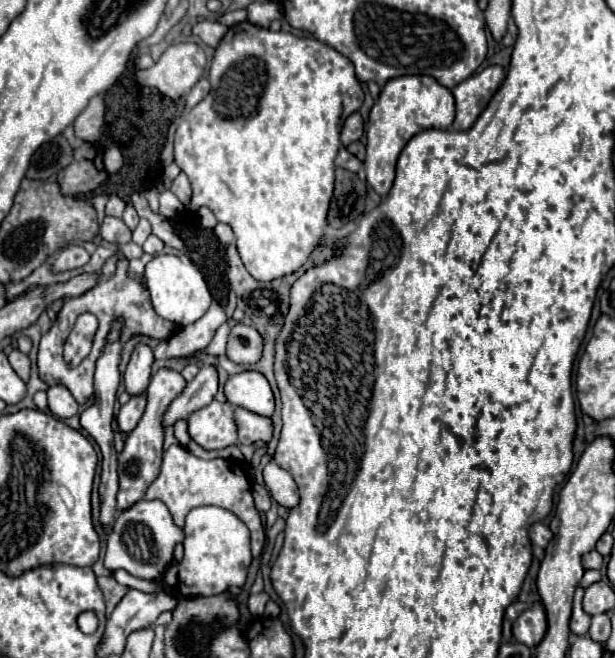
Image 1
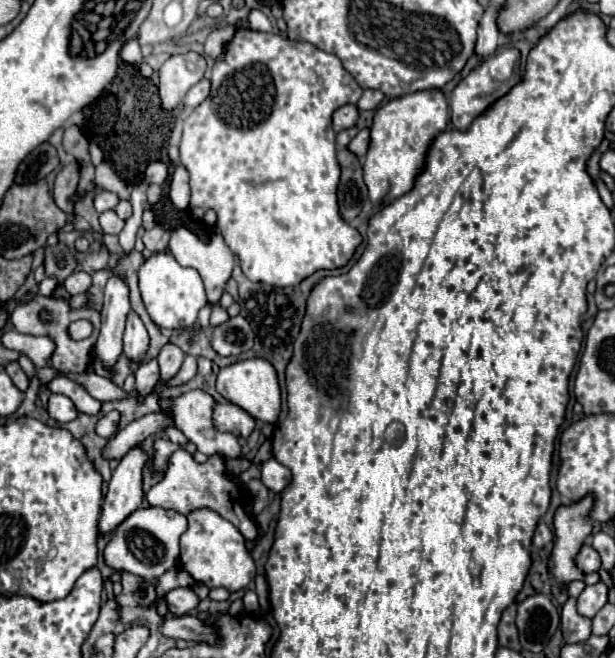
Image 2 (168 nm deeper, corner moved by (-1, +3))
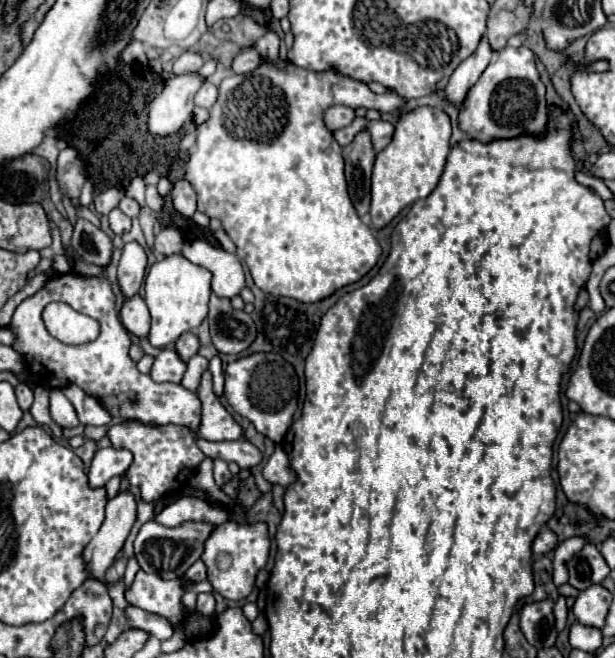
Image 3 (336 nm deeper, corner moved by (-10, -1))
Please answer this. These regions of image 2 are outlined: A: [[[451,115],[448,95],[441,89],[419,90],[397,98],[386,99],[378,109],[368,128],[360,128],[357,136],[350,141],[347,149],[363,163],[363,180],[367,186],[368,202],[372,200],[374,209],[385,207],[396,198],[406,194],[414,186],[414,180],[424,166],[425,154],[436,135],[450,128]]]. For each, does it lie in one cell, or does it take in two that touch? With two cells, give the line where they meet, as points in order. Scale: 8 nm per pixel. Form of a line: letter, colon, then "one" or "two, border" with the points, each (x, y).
A: two, border (368, 127), (368, 147), (362, 159)

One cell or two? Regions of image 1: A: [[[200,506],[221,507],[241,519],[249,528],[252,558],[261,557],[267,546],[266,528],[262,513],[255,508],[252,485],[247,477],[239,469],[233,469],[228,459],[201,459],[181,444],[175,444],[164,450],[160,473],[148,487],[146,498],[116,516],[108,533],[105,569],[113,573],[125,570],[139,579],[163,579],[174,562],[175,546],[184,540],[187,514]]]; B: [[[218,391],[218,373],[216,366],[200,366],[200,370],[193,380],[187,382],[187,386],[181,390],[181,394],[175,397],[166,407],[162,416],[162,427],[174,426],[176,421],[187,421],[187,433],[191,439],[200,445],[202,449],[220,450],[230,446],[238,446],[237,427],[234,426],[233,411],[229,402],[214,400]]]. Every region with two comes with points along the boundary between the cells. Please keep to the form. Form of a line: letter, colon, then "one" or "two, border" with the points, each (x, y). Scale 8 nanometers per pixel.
A: two, border (146, 498), (160, 500), (170, 512), (172, 520), (183, 528)
B: two, border (214, 400), (195, 410), (186, 420)

